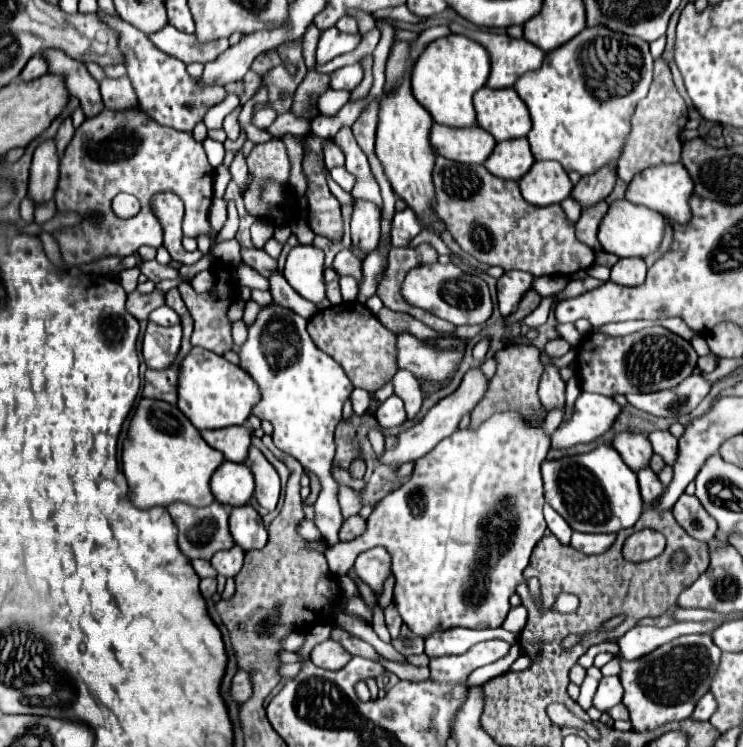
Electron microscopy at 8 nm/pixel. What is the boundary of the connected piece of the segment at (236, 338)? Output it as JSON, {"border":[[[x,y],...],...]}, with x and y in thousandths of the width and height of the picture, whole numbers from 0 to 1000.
{"border":[[[327,428],[312,431],[312,452],[318,462],[326,463],[332,454],[332,447],[332,436]]]}

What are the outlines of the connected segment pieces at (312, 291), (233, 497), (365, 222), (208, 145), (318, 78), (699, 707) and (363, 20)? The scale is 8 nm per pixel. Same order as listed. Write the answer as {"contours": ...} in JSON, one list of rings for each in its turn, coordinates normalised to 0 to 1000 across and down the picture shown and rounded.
{"contours":[[[[401,327],[385,345],[382,372],[412,402],[428,407],[439,399],[436,386],[436,337],[425,329]]],[[[301,618],[283,643],[291,672],[304,677],[328,677],[336,672],[342,659],[342,637],[331,621]]],[[[482,268],[474,286],[474,329],[498,340],[511,324],[511,281],[506,273]]],[[[277,185],[275,187],[275,201],[277,201],[277,209],[280,209],[280,216],[285,220],[285,225],[293,225],[304,206],[300,191]]],[[[417,86],[417,88],[413,88],[415,95],[412,104],[409,104],[409,110],[401,115],[401,120],[398,120],[396,145],[393,145],[393,150],[396,150],[398,155],[406,155],[406,158],[412,158],[412,161],[415,161],[415,155],[409,155],[409,153],[412,153],[412,150],[409,150],[409,142],[415,139],[417,131],[428,131],[433,123],[439,123],[441,107],[444,107],[441,99],[429,99],[423,95],[423,87],[424,86]]],[[[953,926],[953,929],[937,942],[937,950],[934,950],[931,961],[934,961],[934,964],[956,964],[956,959],[958,959],[958,953],[964,953],[964,948],[966,948],[964,934]]],[[[474,13],[468,21],[479,24],[485,46],[493,46],[493,43],[498,43],[498,40],[506,35],[506,27],[503,27],[503,21],[498,21],[498,19],[493,19],[493,16],[482,16],[482,13]]]]}

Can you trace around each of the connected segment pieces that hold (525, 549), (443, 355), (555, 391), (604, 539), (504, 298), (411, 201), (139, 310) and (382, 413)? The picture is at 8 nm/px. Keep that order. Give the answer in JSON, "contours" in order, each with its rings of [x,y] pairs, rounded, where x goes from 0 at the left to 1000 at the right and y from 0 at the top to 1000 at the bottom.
{"contours":[[[[729,549],[729,560],[721,562],[721,565],[705,565],[700,560],[700,554],[694,552],[678,552],[678,554],[668,554],[662,557],[659,562],[654,562],[643,576],[616,576],[611,578],[608,584],[598,586],[584,602],[579,602],[573,610],[568,610],[563,618],[560,618],[560,627],[557,627],[557,635],[555,640],[541,648],[536,656],[530,656],[528,661],[522,661],[517,669],[511,669],[506,675],[506,683],[498,688],[495,693],[495,710],[482,718],[479,723],[471,723],[471,726],[455,726],[450,728],[447,734],[439,736],[439,750],[444,755],[444,763],[455,771],[463,771],[479,744],[493,736],[493,731],[517,731],[525,744],[528,744],[528,768],[533,771],[533,784],[530,784],[530,809],[541,825],[541,830],[552,838],[552,843],[557,849],[565,849],[565,851],[576,851],[579,846],[595,841],[608,841],[608,838],[624,838],[624,841],[673,841],[684,817],[686,817],[686,806],[684,801],[694,793],[700,776],[703,776],[703,766],[705,760],[711,758],[711,747],[713,747],[713,739],[716,734],[721,731],[721,726],[732,718],[732,710],[735,710],[735,699],[732,699],[732,691],[729,691],[729,677],[732,677],[732,659],[729,659],[729,637],[727,637],[727,621],[732,618],[735,608],[738,608],[738,600],[740,600],[740,584],[735,584],[729,578],[729,565],[732,565],[732,557],[735,557],[735,549]]],[[[541,444],[533,450],[533,469],[536,494],[556,498],[561,507],[565,507],[565,514],[573,509],[587,511],[587,514],[603,509],[624,479],[624,469],[595,469],[595,466],[581,463],[573,455],[565,455],[549,444]]],[[[738,490],[732,495],[732,503],[727,509],[727,522],[724,522],[727,538],[729,544],[740,552],[746,546],[756,546],[759,544],[759,511],[751,501],[751,493]]],[[[773,712],[767,731],[773,731],[775,736],[781,736],[786,742],[810,742],[826,728],[826,723],[829,723],[826,715],[781,715],[781,712]]],[[[686,361],[678,364],[670,375],[670,412],[676,423],[686,423],[694,418],[703,396],[716,386],[719,369],[713,364]]],[[[544,102],[536,120],[514,129],[511,153],[509,153],[509,177],[506,177],[506,209],[533,262],[538,262],[549,273],[549,278],[560,284],[571,305],[579,305],[587,313],[595,313],[600,311],[600,300],[584,284],[587,260],[581,246],[581,225],[584,225],[587,209],[576,187],[581,163],[584,163],[581,155],[555,129],[552,102]]],[[[207,388],[205,394],[188,394],[188,391],[178,391],[172,394],[170,402],[170,415],[183,426],[183,428],[199,428],[199,420],[221,407],[221,394],[215,388]]],[[[533,529],[525,530],[506,552],[506,565],[511,568],[511,573],[530,573],[544,568],[544,562],[546,562],[544,538]]]]}

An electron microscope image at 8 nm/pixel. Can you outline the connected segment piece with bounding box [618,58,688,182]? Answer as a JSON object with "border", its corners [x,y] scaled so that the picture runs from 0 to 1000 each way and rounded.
{"border":[[[886,78],[886,80],[880,80],[880,107],[878,107],[875,123],[867,134],[861,134],[861,139],[853,147],[851,174],[845,179],[840,203],[834,206],[834,217],[832,217],[832,238],[837,238],[840,244],[848,244],[853,233],[864,230],[872,222],[913,217],[915,206],[918,206],[918,190],[915,190],[913,179],[915,179],[915,174],[921,174],[923,161],[926,161],[923,137],[907,115],[904,96],[902,96],[896,80]]]}

